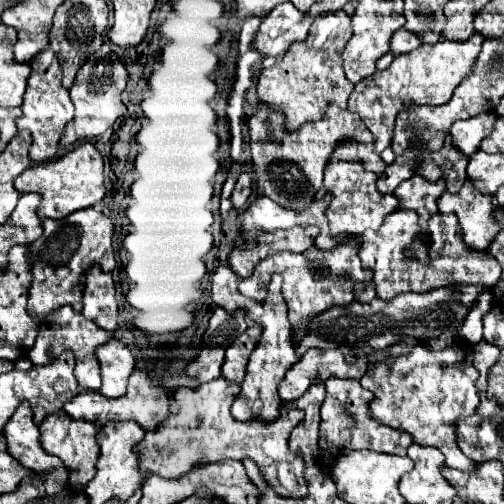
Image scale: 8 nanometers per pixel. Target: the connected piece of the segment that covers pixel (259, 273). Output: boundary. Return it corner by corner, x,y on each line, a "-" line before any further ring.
350,237
346,243
330,249
330,251
320,251
316,247
310,247
308,251
298,253
298,255
296,253
278,253
278,255
266,257
264,261
260,261
256,265
252,277
240,281
240,293
250,295
252,299
264,299
272,273
280,273
284,277
284,299
288,303
290,323
292,323
298,339
308,329
308,319
312,319
312,315
318,315
318,313
330,309
332,305
348,305
354,301
352,287
348,287
348,283
344,283
344,279
352,279
352,283
372,279
372,275
368,275
368,271
364,271
362,263
360,263
358,237

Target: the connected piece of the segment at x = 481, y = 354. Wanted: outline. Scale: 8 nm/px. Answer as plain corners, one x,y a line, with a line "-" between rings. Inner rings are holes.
484,339
478,345
474,345
474,367
480,371
476,387
484,401
486,401
486,387
488,387
488,371
492,363
498,361
498,357
500,357
500,349
496,345
486,343

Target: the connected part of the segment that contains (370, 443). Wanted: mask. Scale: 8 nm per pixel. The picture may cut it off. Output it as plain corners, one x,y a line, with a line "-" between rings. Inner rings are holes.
326,379
326,399
322,403
320,421
320,449
330,455
342,455
354,449
370,449
390,455
406,455
412,437
404,431
396,431
388,425
374,421
368,413
368,405
374,399
372,391
364,389
358,379

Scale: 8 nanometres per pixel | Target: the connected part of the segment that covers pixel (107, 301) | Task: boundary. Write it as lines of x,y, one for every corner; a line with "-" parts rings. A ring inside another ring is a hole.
92,265
84,273
84,293
82,293
82,313
96,321
102,329
118,327
118,303
116,287
112,273
102,271
98,265

